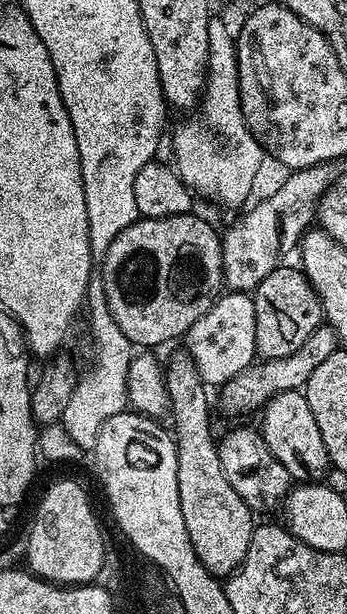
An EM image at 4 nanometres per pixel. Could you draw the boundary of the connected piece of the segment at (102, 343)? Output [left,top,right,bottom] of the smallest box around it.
[60,295,132,451]

